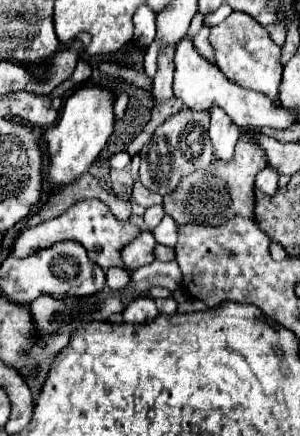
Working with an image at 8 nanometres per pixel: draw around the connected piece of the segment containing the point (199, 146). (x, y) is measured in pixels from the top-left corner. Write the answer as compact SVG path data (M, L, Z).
M183 109L171 115L163 125L159 125L151 135L151 141L139 153L141 183L159 195L167 195L167 191L173 191L177 187L183 175L189 175L195 169L209 167L213 161L213 147L207 135L207 127L209 127L209 113L193 109Z

